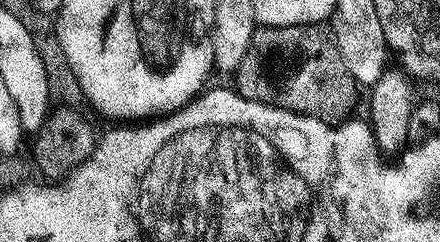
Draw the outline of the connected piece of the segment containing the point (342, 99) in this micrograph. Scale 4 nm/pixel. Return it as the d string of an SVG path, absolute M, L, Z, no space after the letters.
M318 24L256 27L245 58L233 73L234 87L239 95L246 100L283 108L286 112L302 112L304 116L312 116L326 124L344 123L352 115L357 85L349 74L349 66L345 66L345 58L341 58L341 50L337 50L334 35L325 29Z

